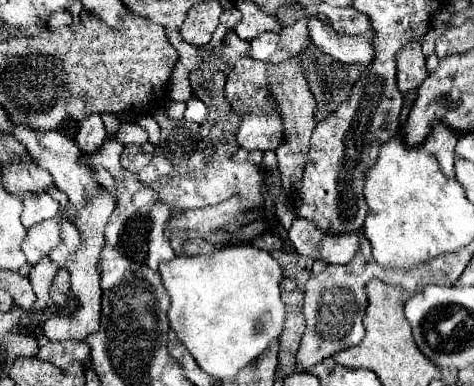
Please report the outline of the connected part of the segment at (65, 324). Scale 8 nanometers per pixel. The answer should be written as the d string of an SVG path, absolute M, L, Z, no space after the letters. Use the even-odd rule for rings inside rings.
M103 187L93 197L93 201L87 201L87 205L83 209L77 209L77 211L71 207L63 209L63 215L65 217L71 215L69 219L75 223L75 227L79 229L79 235L81 235L81 247L75 251L75 255L67 267L67 271L71 273L71 291L79 299L79 305L77 305L77 311L73 311L67 317L55 315L45 321L43 333L51 341L65 341L65 339L85 341L87 335L99 331L99 325L101 325L101 275L99 275L97 263L99 263L101 249L105 245L103 231L105 231L105 225L113 213L113 209L115 209L115 197Z

